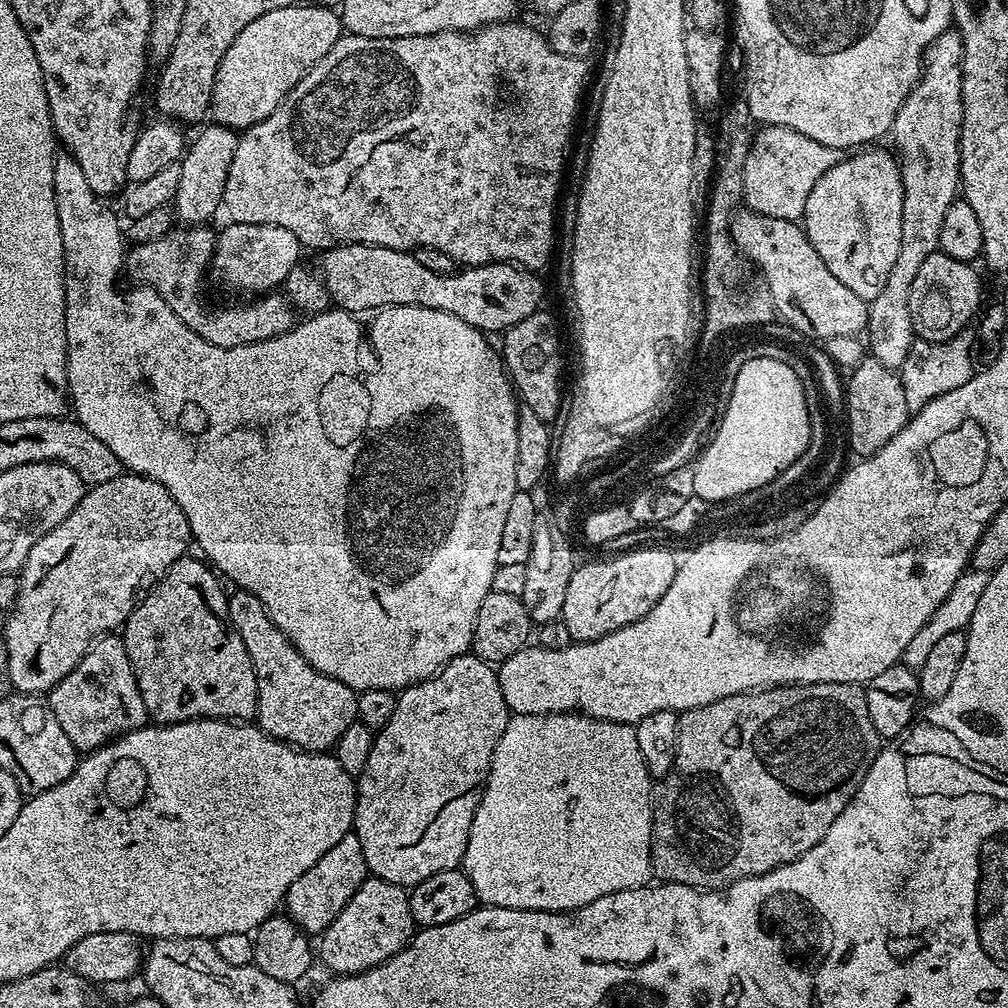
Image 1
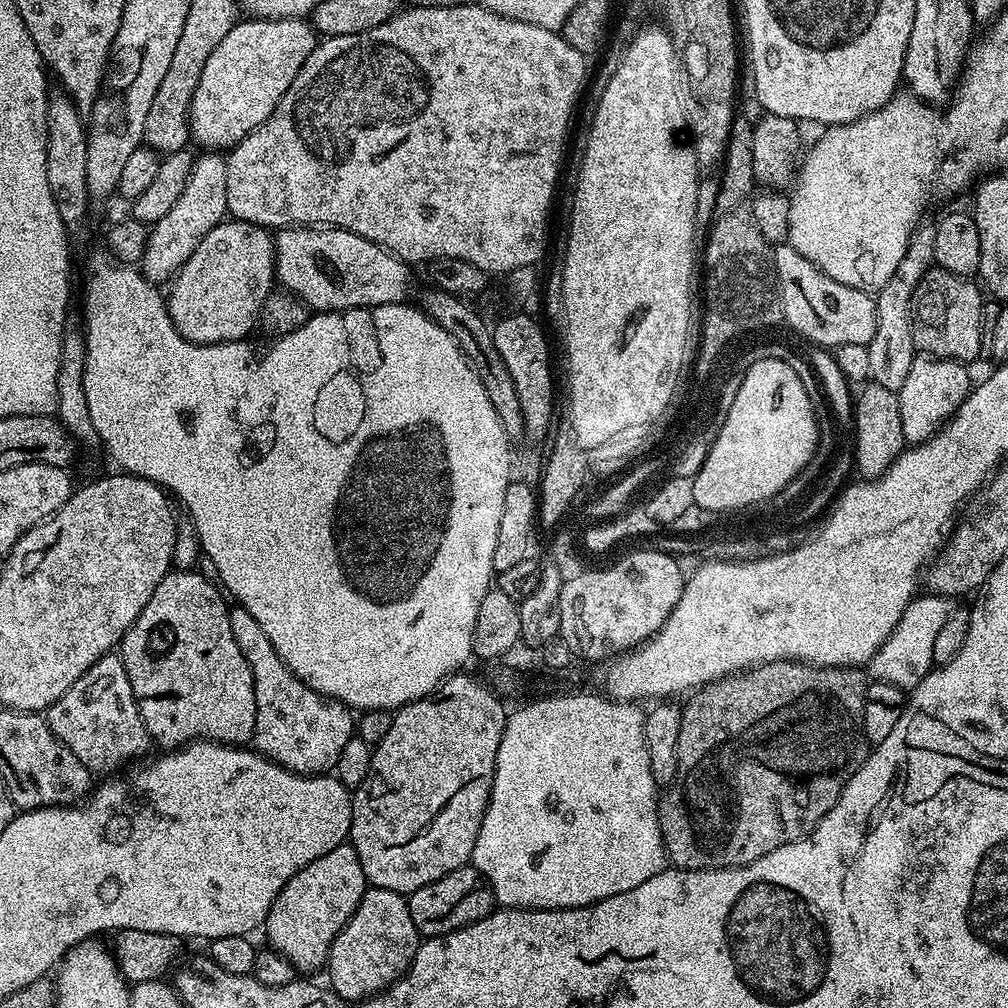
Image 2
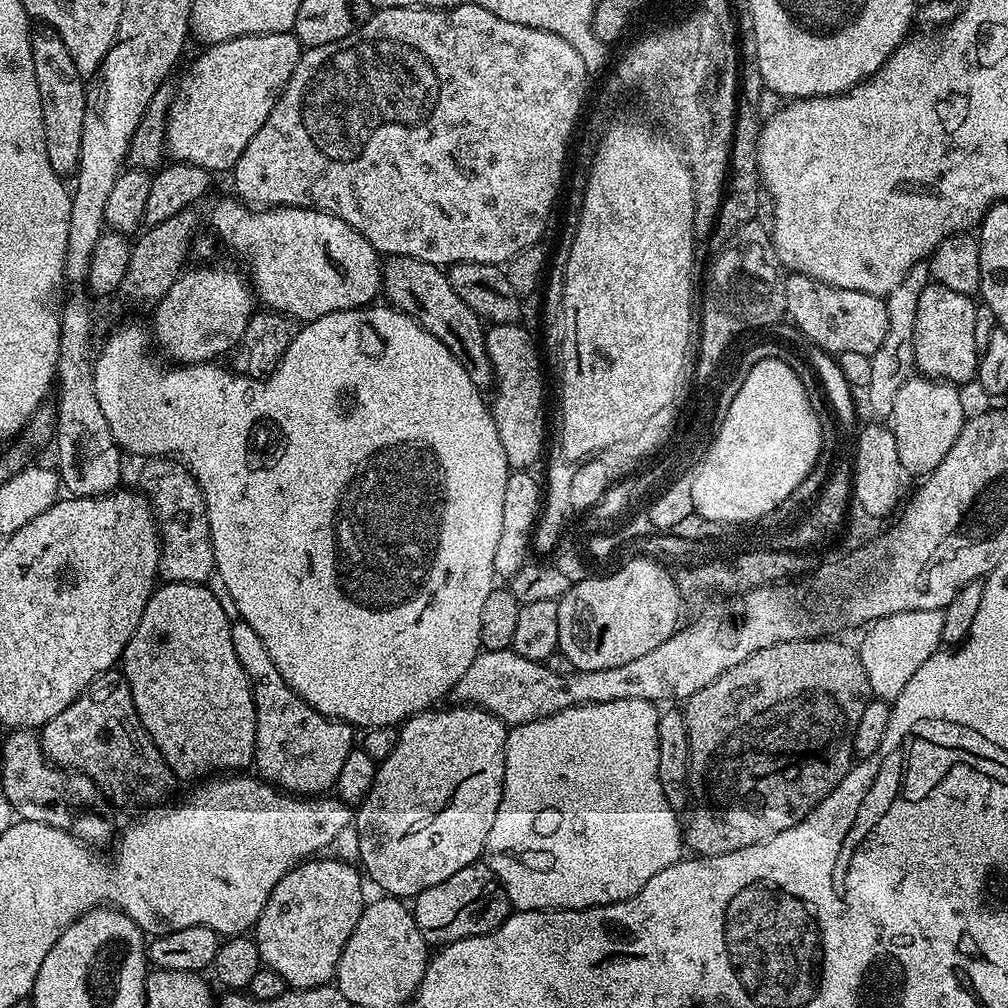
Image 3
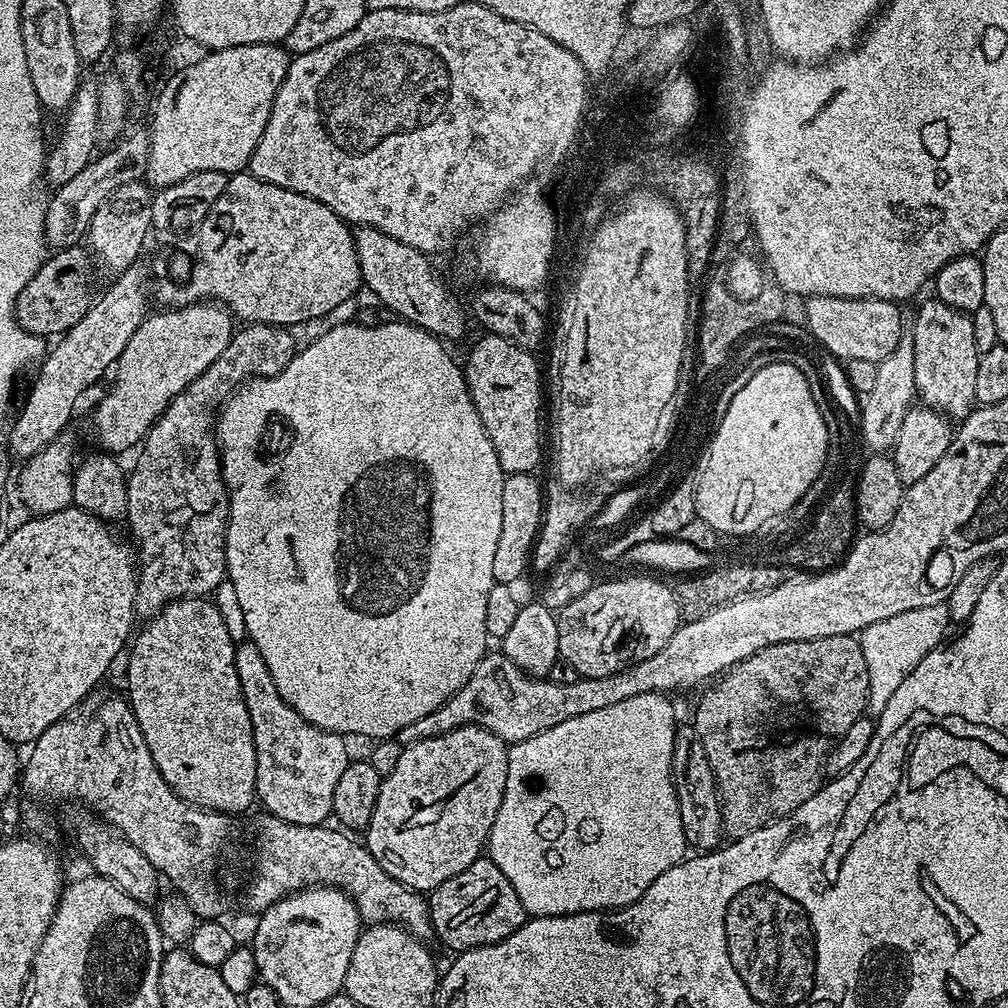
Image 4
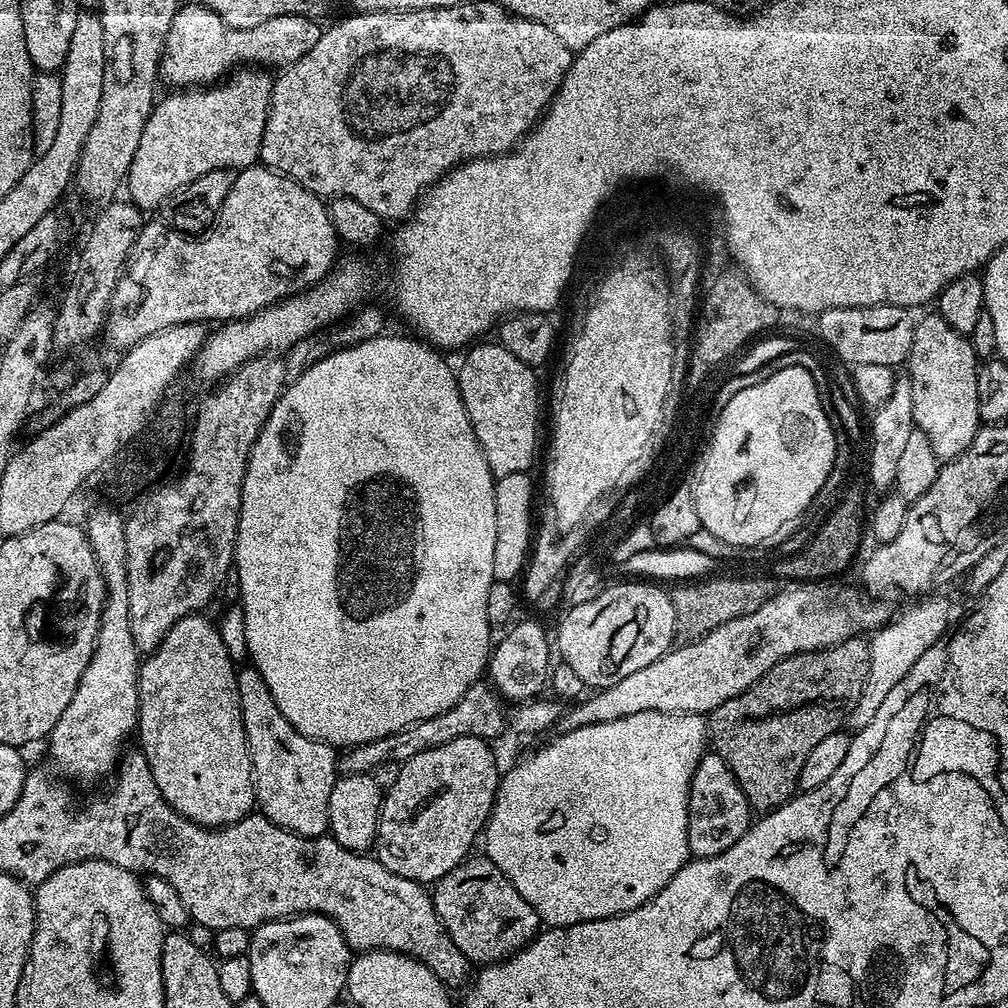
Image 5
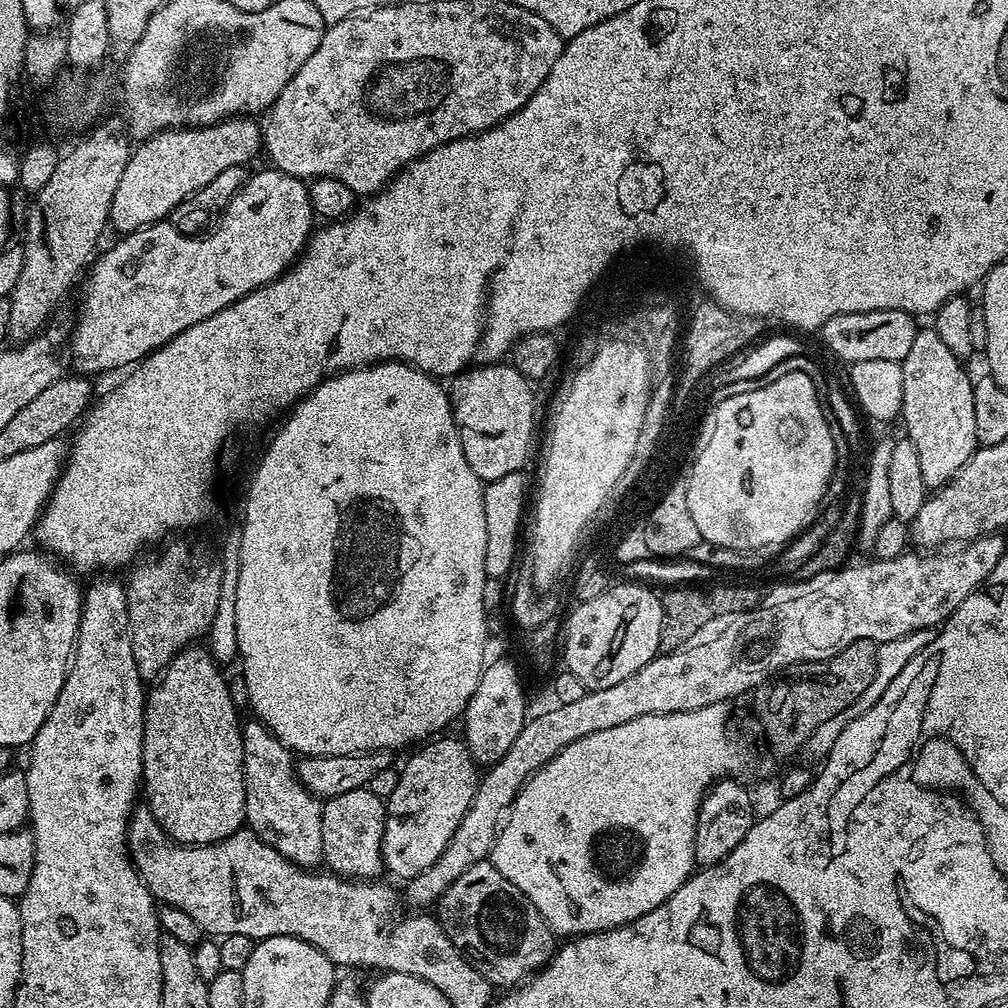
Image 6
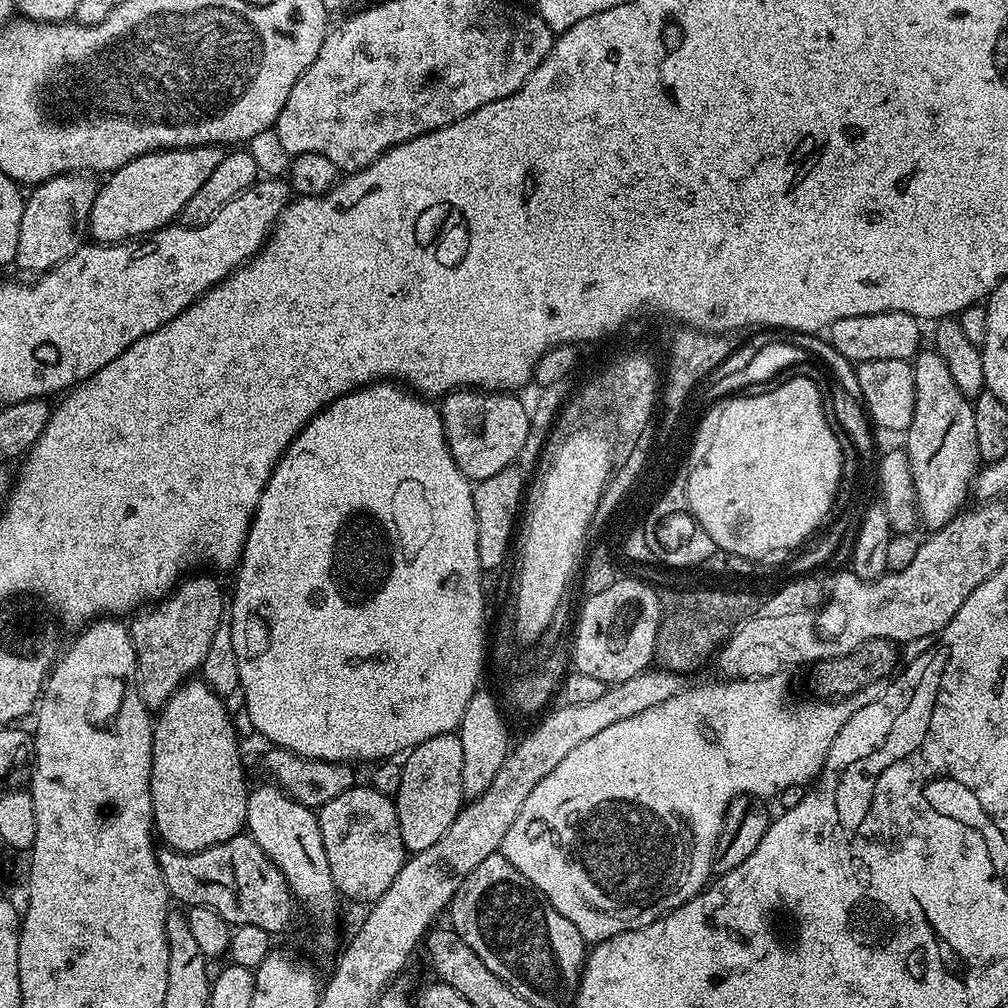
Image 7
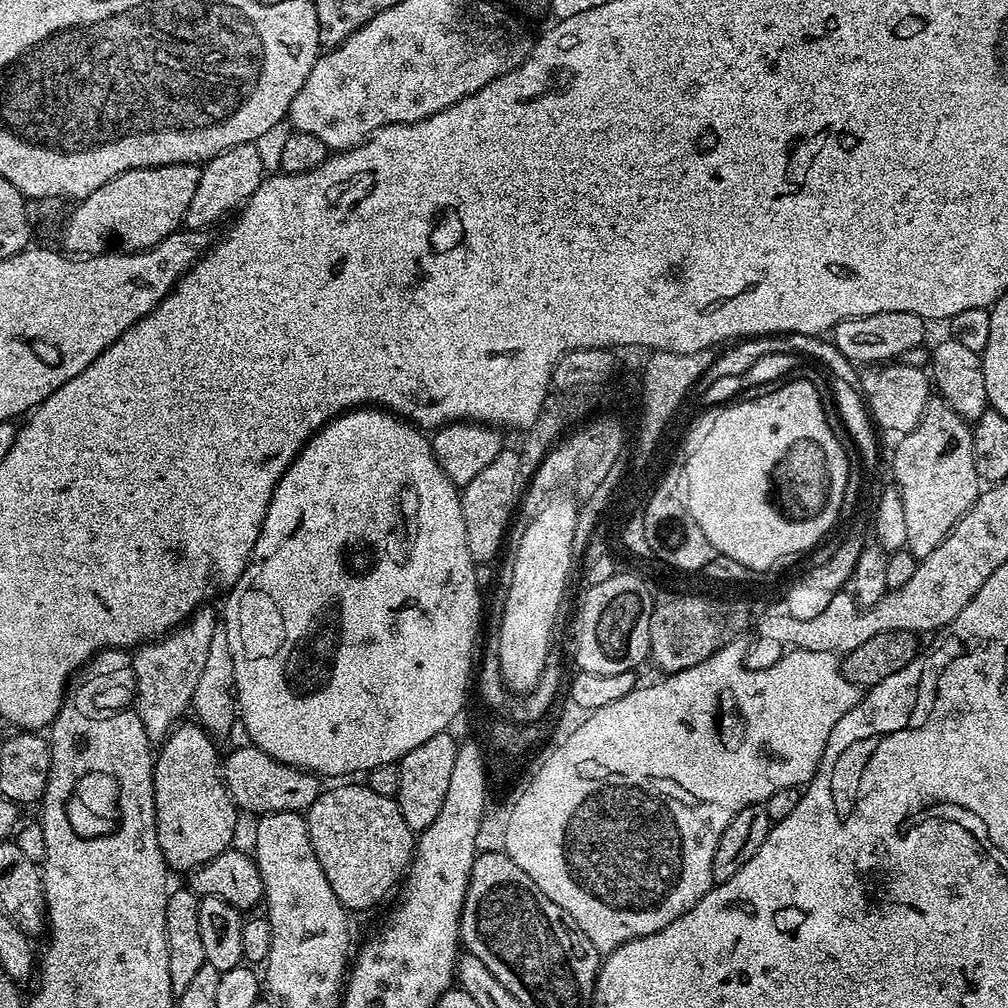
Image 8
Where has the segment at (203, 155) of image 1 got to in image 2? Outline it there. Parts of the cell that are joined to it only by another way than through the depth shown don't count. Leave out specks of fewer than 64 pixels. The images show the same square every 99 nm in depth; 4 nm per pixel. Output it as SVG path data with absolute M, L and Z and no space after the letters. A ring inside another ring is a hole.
M208 150L197 155L192 162L190 178L186 178L186 187L182 194L163 218L158 218L156 224L151 225L146 242L144 257L139 262L144 276L157 286L171 281L179 272L180 267L198 250L198 242L214 230L214 226L223 224L228 216L228 203L226 202L226 166L227 159L215 151Z

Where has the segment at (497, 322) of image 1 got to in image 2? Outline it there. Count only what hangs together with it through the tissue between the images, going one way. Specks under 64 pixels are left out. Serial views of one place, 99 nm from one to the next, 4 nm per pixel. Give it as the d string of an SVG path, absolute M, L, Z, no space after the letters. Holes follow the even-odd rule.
M293 226L291 228L282 228L275 233L276 241L276 280L279 287L285 292L292 292L309 309L315 310L317 313L322 312L342 312L347 313L353 308L363 308L371 310L382 306L383 304L402 304L409 299L408 287L412 284L412 276L408 273L409 265L401 260L398 256L386 251L385 248L378 247L374 242L370 242L366 238L362 238L358 234L354 234L345 228L333 228L331 226Z

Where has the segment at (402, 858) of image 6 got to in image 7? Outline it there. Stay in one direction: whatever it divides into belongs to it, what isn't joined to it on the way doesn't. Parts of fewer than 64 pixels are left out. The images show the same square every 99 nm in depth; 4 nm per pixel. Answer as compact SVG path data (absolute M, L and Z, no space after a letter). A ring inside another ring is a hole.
M456 732L438 734L438 738L429 738L414 746L409 752L405 752L400 760L402 770L402 783L398 786L398 794L395 796L396 809L400 815L402 834L413 849L425 848L434 838L446 830L446 826L452 821L458 812L458 758L460 757L460 738Z

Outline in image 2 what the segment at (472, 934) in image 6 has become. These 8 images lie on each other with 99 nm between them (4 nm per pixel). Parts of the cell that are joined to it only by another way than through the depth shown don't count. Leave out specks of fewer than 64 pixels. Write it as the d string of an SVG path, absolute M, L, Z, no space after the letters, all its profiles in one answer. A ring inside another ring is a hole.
M465 866L446 874L438 882L430 882L418 890L414 890L407 897L410 906L410 918L414 918L414 926L420 931L421 937L444 936L448 932L458 930L467 924L478 922L486 918L497 907L496 897L492 894L492 889L488 887L483 876L477 868Z

